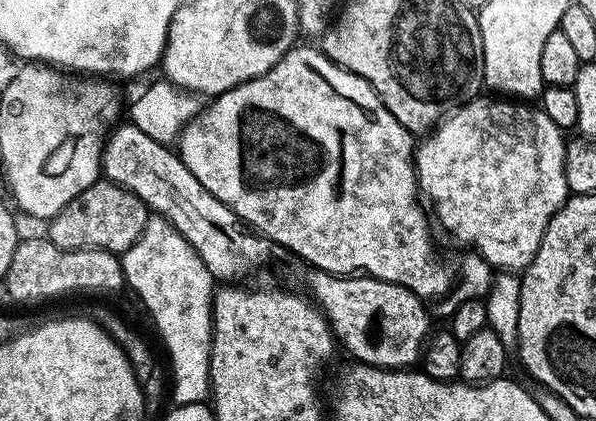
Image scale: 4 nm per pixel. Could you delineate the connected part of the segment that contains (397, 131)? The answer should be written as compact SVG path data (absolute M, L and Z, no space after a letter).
M296 45L289 53L285 53L285 57L281 57L281 61L277 61L277 65L273 65L273 69L269 69L269 73L256 79L243 79L236 87L214 96L208 103L211 104L208 107L206 104L194 119L188 121L183 132L179 134L178 153L185 161L189 173L193 173L193 177L197 177L197 181L201 181L201 185L205 185L205 189L209 189L209 193L217 197L217 201L229 205L229 209L233 209L237 217L241 217L263 238L279 244L290 254L292 251L293 254L300 255L305 261L304 264L322 271L328 271L334 275L362 273L372 275L375 279L384 279L401 285L412 291L422 303L427 304L428 311L435 317L439 315L450 317L457 309L457 305L461 305L461 301L483 299L490 291L493 268L478 253L463 253L467 255L459 255L456 259L439 259L438 253L431 251L432 220L421 202L419 179L415 175L413 156L417 146L416 140L411 140L414 139L412 132L404 129L401 121L397 121L397 117L393 117L393 113L385 109L381 97L377 97L375 90L364 79L357 77L357 73L346 71L344 67L332 61L328 55L323 54L322 50L315 48L314 51L311 47Z

